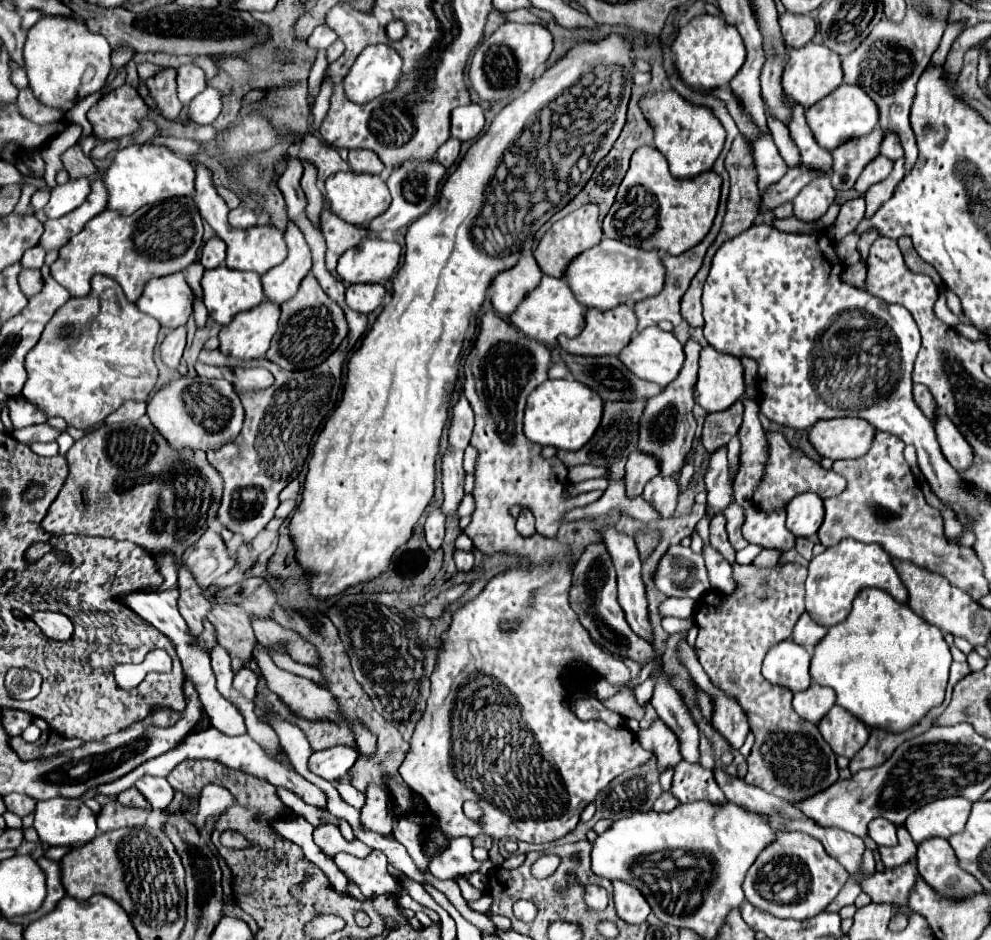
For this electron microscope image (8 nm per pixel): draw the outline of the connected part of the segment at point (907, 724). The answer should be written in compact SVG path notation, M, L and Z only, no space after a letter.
M869 588L855 598L851 614L841 624L831 626L827 636L815 646L811 658L811 678L819 686L833 688L837 704L851 710L851 714L867 728L905 732L931 708L943 704L951 662L950 647L937 626L927 624L923 618L913 614L909 606L895 602L883 590Z

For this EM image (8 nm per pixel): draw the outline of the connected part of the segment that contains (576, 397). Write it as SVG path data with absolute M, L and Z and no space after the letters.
M545 380L527 398L525 436L539 446L555 446L557 450L579 450L597 430L601 422L603 400L577 380Z

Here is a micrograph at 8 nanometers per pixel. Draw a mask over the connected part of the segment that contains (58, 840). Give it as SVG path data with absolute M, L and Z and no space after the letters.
M53 798L37 802L35 830L49 846L81 846L97 834L97 818L83 800Z

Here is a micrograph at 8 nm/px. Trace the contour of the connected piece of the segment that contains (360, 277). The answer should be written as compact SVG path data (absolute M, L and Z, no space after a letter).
M365 238L339 258L337 274L347 284L383 284L393 274L399 256L401 246L395 240Z

